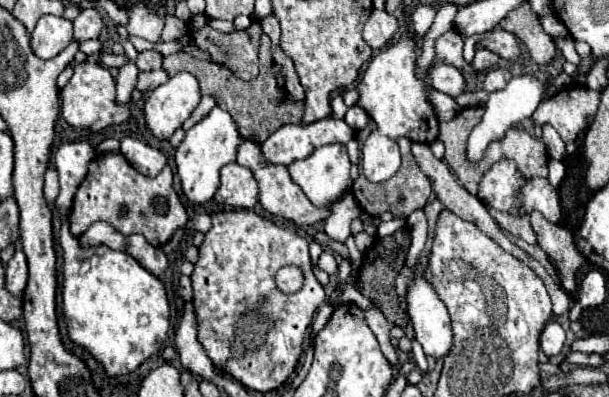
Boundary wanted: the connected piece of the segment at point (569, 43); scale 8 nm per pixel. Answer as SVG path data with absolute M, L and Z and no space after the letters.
M554 38L554 44L556 44L558 52L562 52L562 56L568 62L572 62L572 64L578 64L580 62L580 56L574 50L574 40L572 38Z

